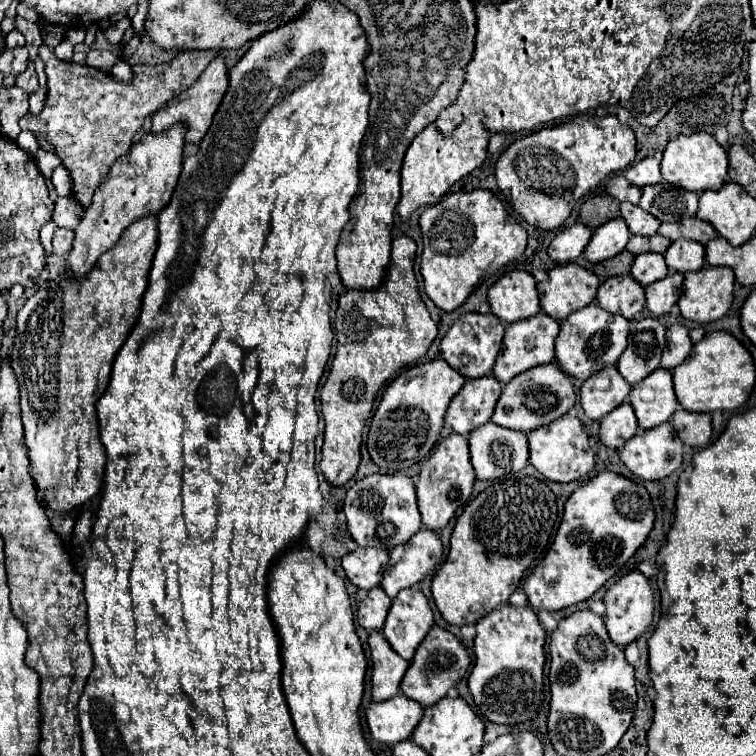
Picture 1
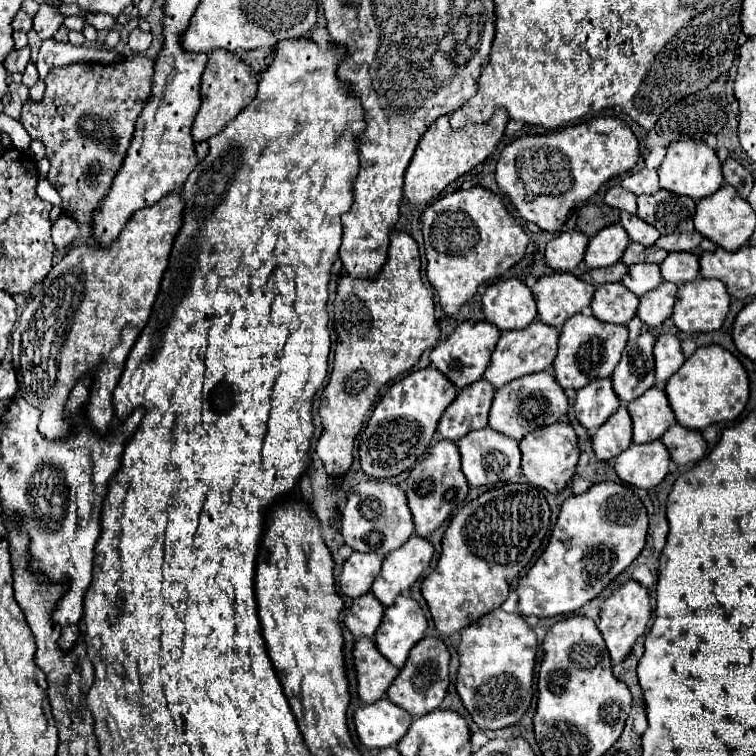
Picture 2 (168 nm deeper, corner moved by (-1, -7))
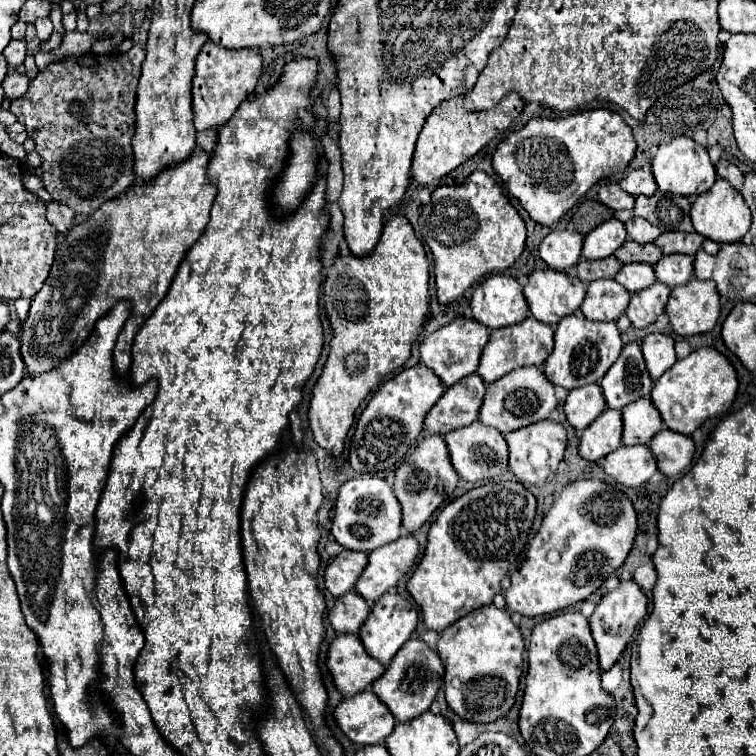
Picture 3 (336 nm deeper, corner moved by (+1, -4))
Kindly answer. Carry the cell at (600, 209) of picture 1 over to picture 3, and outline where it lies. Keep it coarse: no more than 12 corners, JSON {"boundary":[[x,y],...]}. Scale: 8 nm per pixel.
{"boundary":[[585,202],[571,216],[575,230],[591,232],[613,218],[601,202]]}

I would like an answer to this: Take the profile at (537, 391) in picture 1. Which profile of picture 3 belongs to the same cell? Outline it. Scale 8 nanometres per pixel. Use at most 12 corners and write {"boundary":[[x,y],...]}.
{"boundary":[[537,366],[487,386],[479,422],[509,434],[549,418],[555,386]]}

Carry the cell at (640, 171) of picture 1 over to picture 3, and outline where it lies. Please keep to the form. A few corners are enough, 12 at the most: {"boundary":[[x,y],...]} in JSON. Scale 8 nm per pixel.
{"boundary":[[631,170],[619,186],[631,196],[653,196],[651,170]]}

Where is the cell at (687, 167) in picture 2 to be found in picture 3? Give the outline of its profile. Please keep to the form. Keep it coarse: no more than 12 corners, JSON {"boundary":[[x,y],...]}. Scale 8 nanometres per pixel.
{"boundary":[[689,136],[651,160],[661,192],[703,194],[717,180],[707,148]]}

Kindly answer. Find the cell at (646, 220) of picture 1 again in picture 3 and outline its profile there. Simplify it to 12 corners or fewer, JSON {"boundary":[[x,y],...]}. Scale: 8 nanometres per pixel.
{"boundary":[[645,218],[625,222],[627,236],[639,244],[653,242],[661,230]]}

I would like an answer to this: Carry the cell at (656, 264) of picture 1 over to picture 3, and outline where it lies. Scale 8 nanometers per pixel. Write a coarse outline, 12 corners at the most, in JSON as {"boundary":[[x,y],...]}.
{"boundary":[[625,264],[615,280],[633,294],[651,286],[651,264]]}

